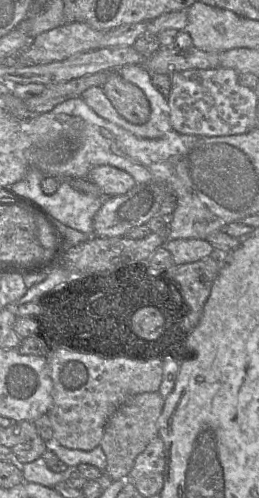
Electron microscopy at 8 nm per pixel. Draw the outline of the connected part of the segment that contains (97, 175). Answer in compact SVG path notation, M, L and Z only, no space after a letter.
M110 165L94 167L87 178L99 187L105 198L125 195L137 185L128 172Z

